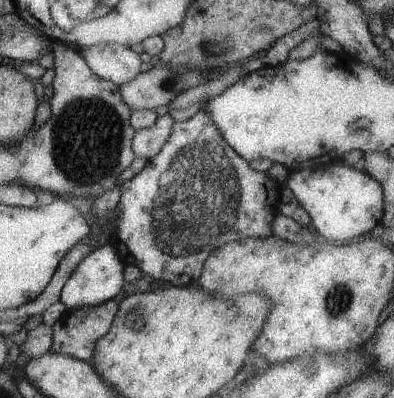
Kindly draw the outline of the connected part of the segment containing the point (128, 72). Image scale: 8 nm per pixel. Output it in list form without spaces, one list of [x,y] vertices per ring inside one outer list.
[[[118,43],[95,44],[81,50],[88,68],[100,78],[120,86],[139,73],[140,59],[130,47]]]

